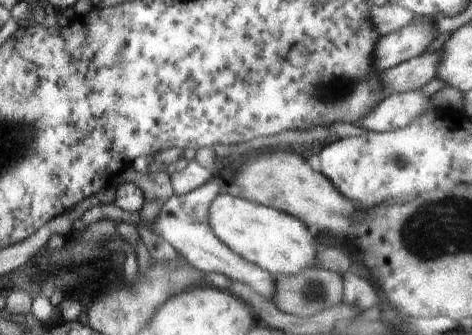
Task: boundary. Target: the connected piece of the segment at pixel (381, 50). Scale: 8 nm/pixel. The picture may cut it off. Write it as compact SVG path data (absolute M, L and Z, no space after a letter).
M434 22L419 25L410 24L396 32L380 36L375 44L375 70L380 72L385 71L386 69L400 64L401 62L409 61L411 58L422 54L426 47L434 40L434 25Z

